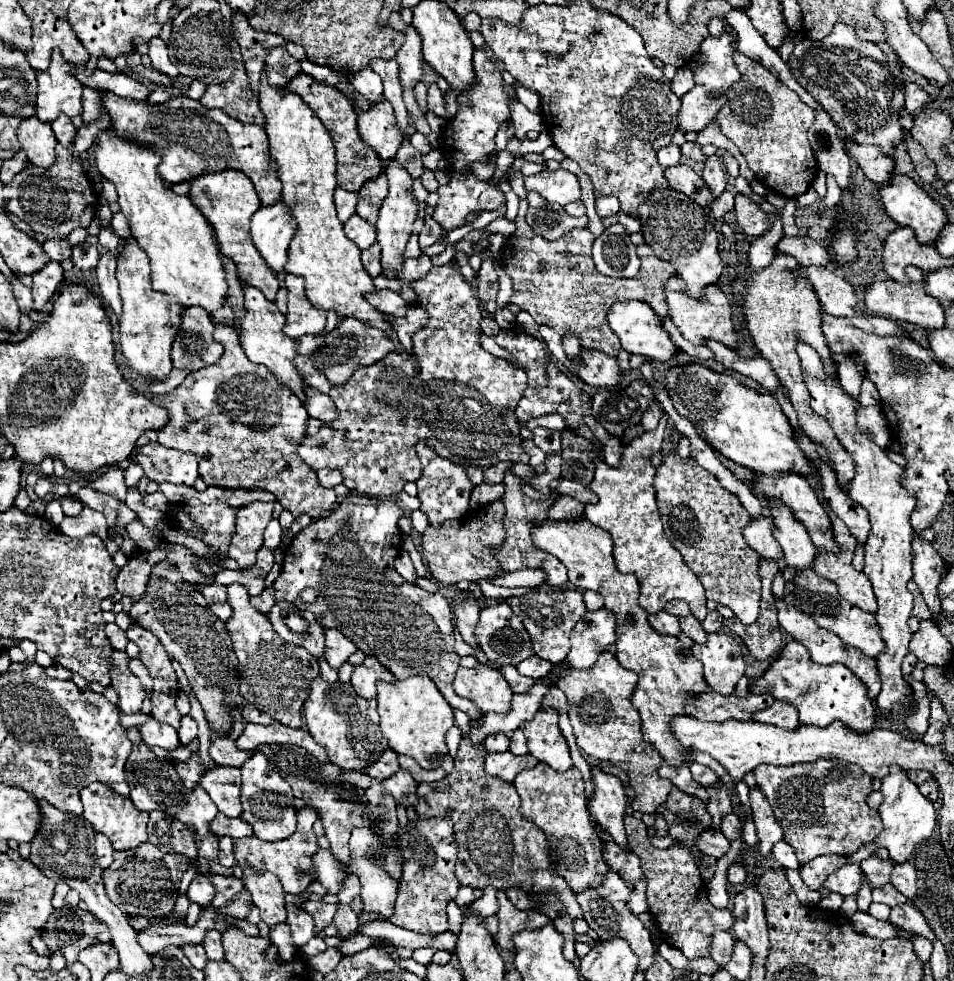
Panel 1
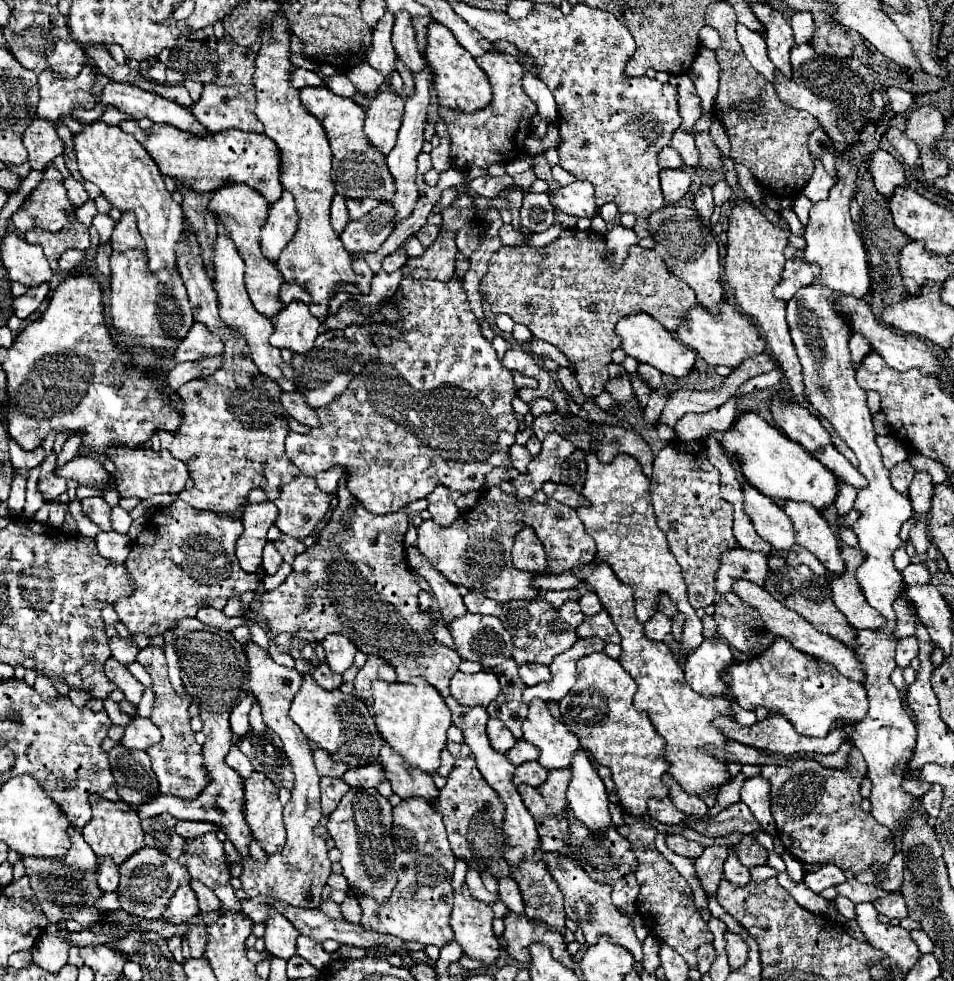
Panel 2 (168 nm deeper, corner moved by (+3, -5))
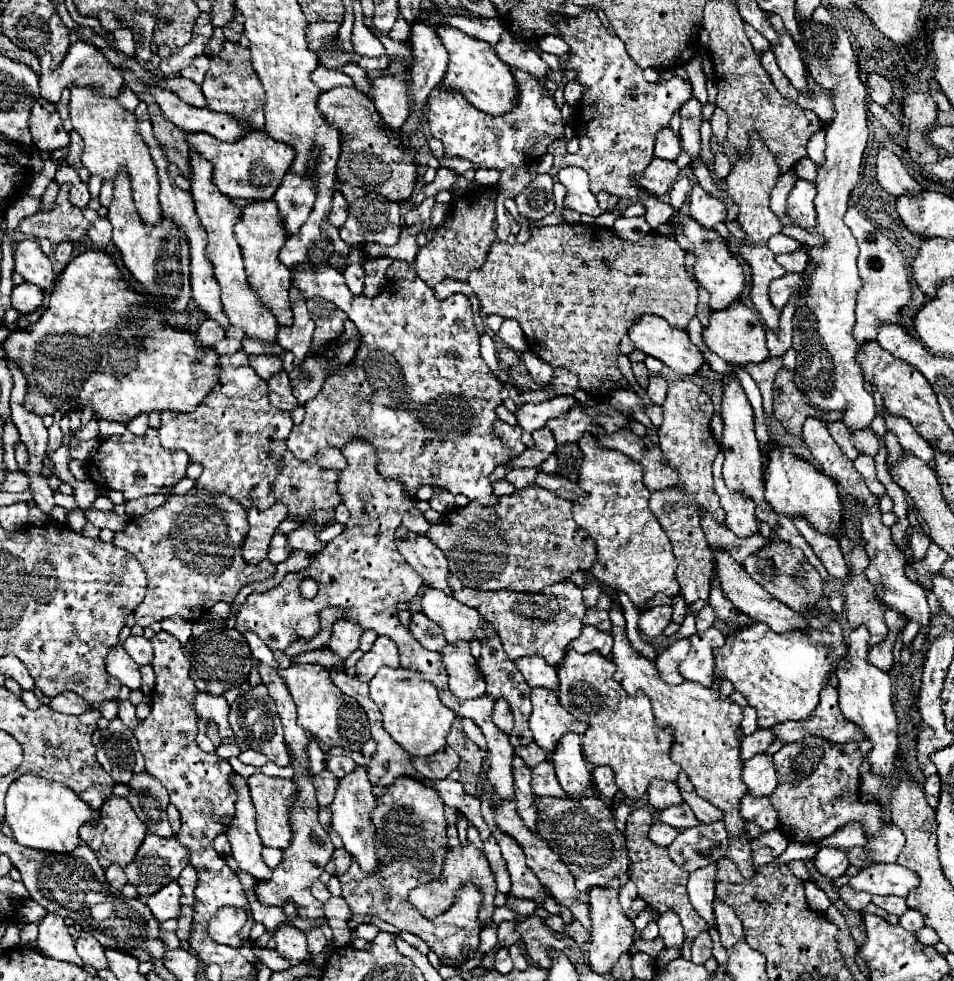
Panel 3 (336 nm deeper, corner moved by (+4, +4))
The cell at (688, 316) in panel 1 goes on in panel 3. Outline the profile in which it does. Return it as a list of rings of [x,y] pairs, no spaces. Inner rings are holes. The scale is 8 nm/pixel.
[[[734,301],[722,311],[710,313],[710,323],[702,329],[704,345],[728,363],[762,363],[768,357],[766,349],[766,329],[756,311],[748,309],[744,303]]]

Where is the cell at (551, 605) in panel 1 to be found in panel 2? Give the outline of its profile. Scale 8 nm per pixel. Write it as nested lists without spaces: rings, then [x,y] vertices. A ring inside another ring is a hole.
[[[469,592],[463,598],[465,606],[473,614],[491,614],[501,620],[501,624],[511,632],[515,650],[513,660],[521,664],[551,664],[555,656],[569,650],[577,642],[577,626],[583,622],[583,612],[579,602],[565,602],[559,608],[553,608],[545,600],[511,600],[511,602],[495,602],[479,592]]]

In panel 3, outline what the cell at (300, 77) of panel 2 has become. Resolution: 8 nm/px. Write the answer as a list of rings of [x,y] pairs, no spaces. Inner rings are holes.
[[[318,65],[318,67],[312,71],[312,81],[314,81],[322,91],[334,89],[334,87],[340,87],[340,85],[348,85],[348,87],[354,85],[354,81],[352,81],[348,75],[344,75],[344,73],[338,71],[338,69],[326,69],[324,65]]]

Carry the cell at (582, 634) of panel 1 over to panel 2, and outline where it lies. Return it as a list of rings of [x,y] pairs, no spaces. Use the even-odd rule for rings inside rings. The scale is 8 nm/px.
[[[601,610],[599,614],[595,616],[587,616],[583,620],[583,624],[577,628],[577,636],[579,638],[591,638],[591,636],[599,636],[601,640],[605,642],[613,642],[613,644],[619,644],[619,632],[617,628],[613,626],[609,614],[605,610]]]

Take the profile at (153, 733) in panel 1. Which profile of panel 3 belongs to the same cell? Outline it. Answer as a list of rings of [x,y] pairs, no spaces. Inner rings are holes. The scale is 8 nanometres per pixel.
[[[120,701],[118,703],[118,717],[122,719],[122,723],[134,731],[138,725],[140,725],[140,719],[136,717],[136,711],[134,711],[134,705],[130,701]]]

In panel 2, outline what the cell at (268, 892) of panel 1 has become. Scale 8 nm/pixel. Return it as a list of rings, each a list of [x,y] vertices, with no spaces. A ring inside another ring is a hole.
[[[271,908],[269,920],[265,922],[267,932],[265,932],[265,948],[283,960],[289,960],[295,954],[295,940],[299,936],[297,928],[275,908]]]

